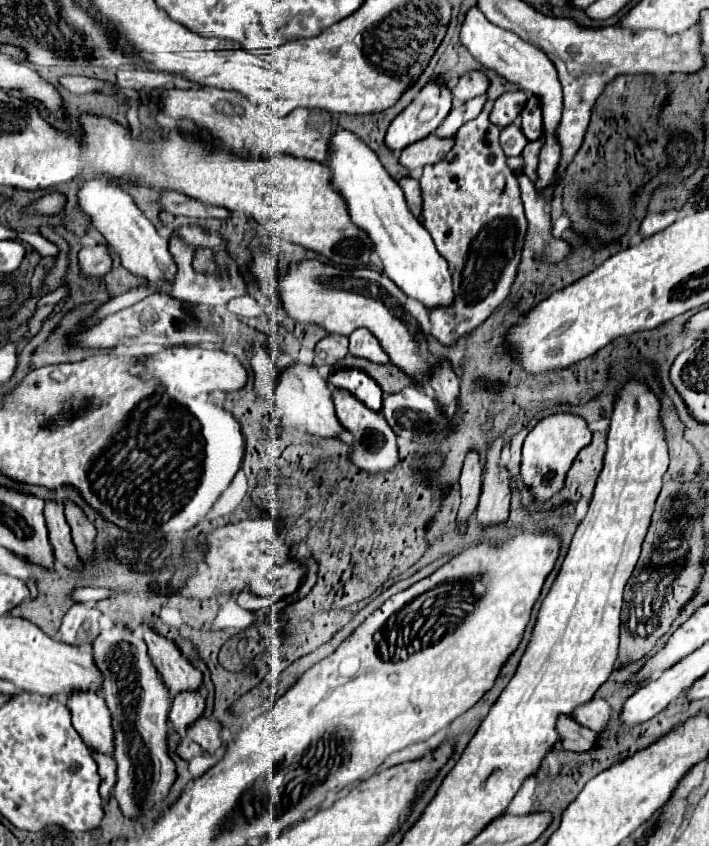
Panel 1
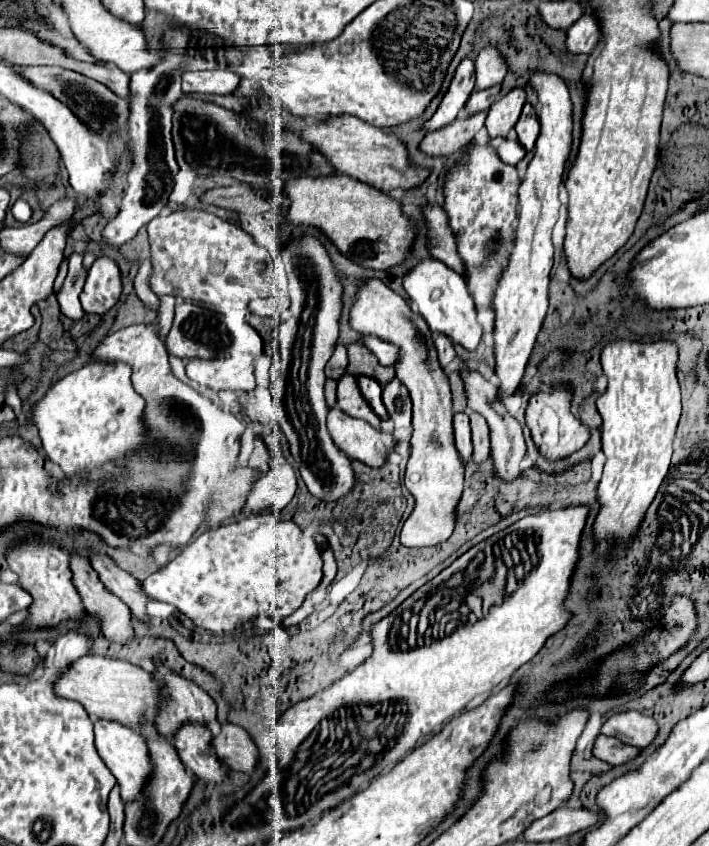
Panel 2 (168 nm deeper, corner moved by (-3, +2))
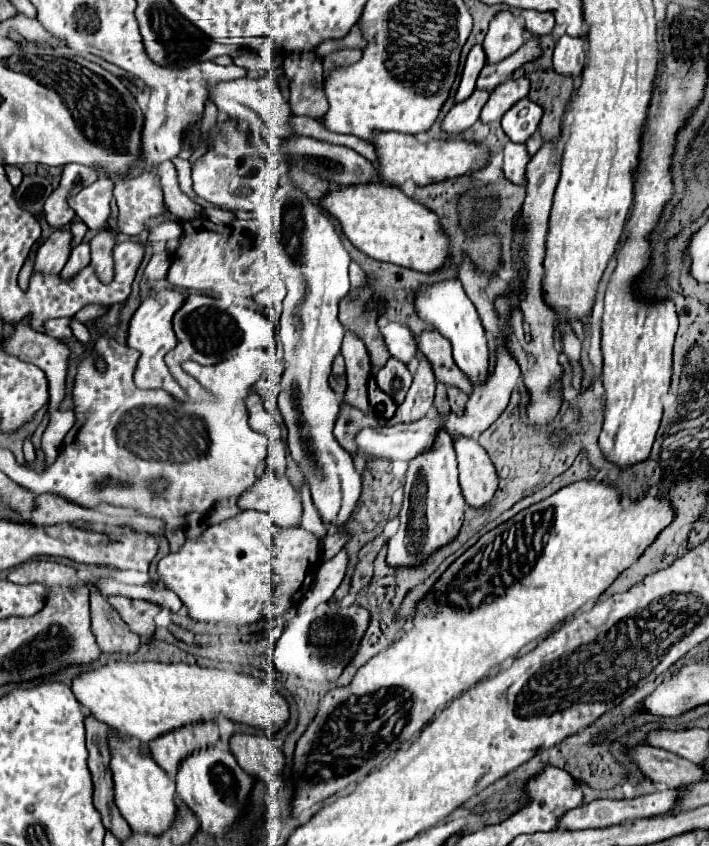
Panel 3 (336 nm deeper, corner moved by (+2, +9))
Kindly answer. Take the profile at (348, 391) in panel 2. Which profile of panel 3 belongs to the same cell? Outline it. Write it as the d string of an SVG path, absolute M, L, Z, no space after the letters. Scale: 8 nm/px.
M350 330L344 334L342 342L342 356L346 360L346 402L354 408L362 408L362 412L368 412L368 378L370 378L370 356L364 346L364 342Z

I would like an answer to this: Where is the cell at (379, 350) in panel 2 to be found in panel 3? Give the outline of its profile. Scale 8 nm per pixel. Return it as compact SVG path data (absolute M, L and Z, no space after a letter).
M390 322L382 328L382 336L394 358L402 360L404 364L410 364L416 358L416 340L406 324Z

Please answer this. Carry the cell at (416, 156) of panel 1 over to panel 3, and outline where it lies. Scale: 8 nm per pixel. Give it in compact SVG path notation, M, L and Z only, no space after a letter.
M474 90L474 94L464 100L464 102L458 102L450 112L448 116L444 118L442 126L446 132L464 132L466 128L470 128L478 118L480 118L480 110L484 108L486 100L488 100L490 92L488 90Z

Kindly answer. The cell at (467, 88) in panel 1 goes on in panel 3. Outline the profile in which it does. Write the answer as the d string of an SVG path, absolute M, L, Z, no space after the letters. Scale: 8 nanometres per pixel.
M508 10L498 12L490 20L490 30L484 38L484 50L488 62L500 62L508 58L516 48L524 44L524 24Z

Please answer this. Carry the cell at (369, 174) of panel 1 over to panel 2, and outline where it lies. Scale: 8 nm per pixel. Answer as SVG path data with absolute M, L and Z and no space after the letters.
M425 257L403 275L403 287L409 299L413 301L413 305L417 307L417 311L429 323L431 331L451 335L451 339L455 343L461 343L465 349L475 349L479 345L483 329L477 323L477 311L467 291L467 283L463 275L449 269L443 261L435 257Z

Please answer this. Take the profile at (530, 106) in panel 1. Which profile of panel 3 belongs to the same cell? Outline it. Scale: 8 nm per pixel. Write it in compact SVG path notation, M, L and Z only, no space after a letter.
M524 98L502 118L502 130L512 142L526 142L538 128L542 118L542 106Z

